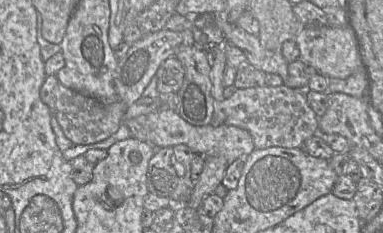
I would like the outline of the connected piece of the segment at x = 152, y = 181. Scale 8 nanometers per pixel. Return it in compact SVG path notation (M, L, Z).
M172 147L155 148L147 170L147 189L159 197L169 197L177 186L177 175L172 165Z

